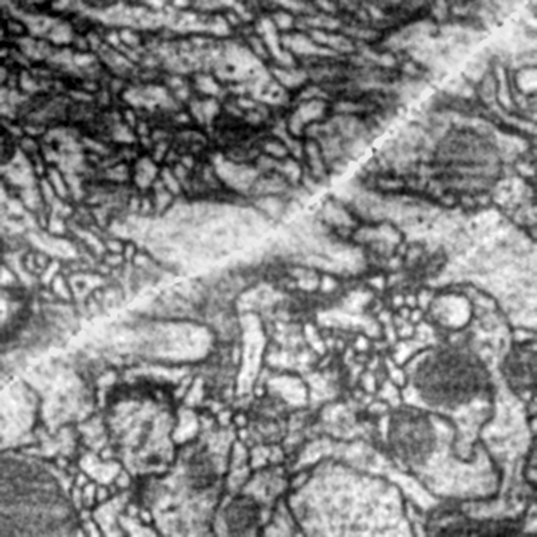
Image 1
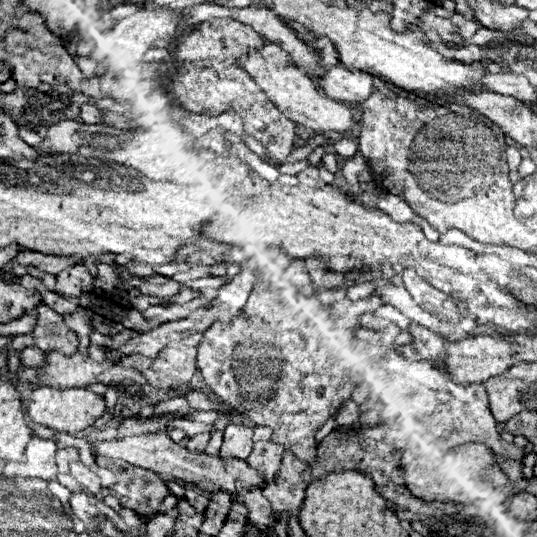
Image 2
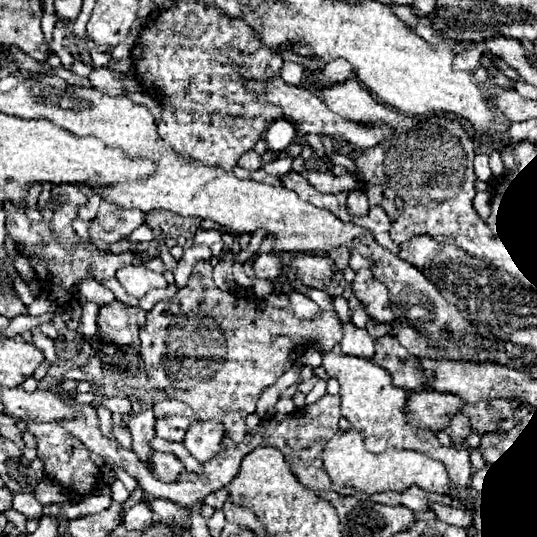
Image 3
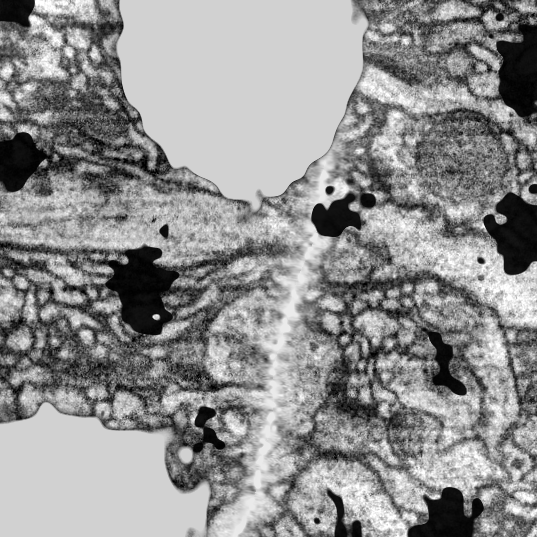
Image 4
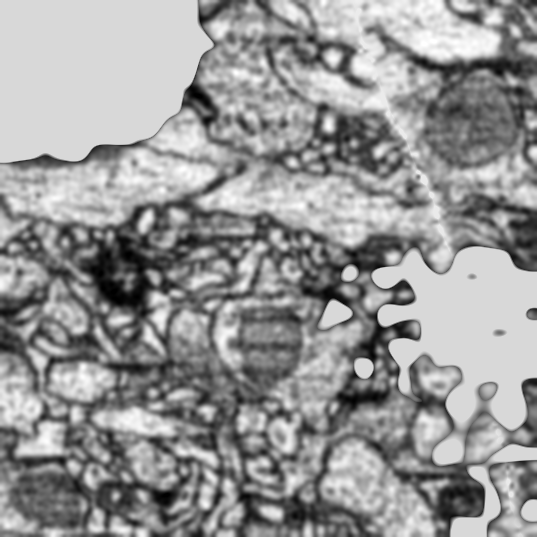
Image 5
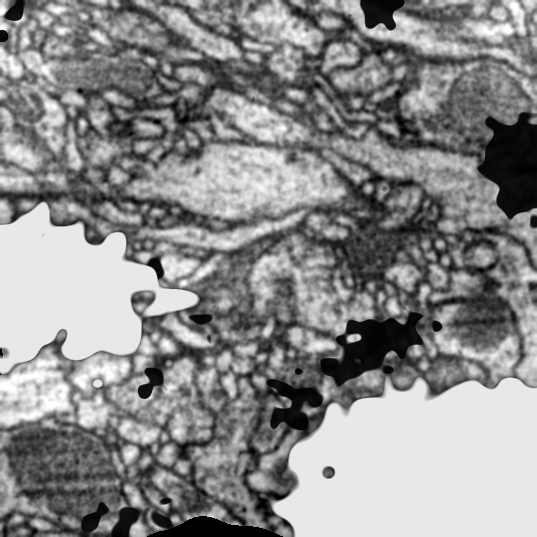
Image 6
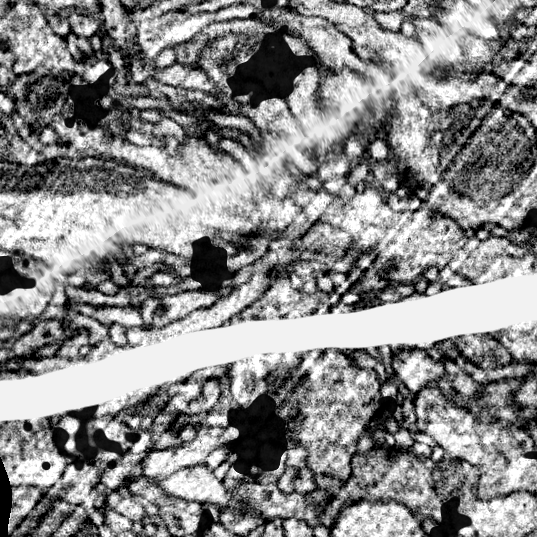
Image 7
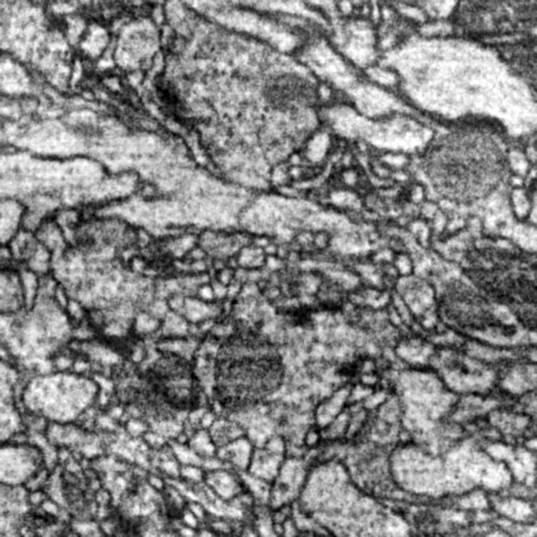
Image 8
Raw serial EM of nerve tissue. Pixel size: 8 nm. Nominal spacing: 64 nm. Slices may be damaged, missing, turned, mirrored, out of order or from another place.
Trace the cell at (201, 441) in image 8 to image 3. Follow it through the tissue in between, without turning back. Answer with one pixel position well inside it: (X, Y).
(142, 429)

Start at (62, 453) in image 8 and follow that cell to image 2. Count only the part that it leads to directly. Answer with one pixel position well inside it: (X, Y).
(82, 473)

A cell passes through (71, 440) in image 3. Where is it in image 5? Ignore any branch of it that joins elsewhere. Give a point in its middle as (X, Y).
(154, 468)

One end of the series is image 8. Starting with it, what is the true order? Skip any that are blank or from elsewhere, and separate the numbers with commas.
8, 3, 5, 2, 7, 4, 6, 1

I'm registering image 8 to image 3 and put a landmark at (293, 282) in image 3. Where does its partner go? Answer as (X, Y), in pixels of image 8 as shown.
(341, 293)

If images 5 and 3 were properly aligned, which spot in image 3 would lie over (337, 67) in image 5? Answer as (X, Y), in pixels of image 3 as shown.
(292, 79)

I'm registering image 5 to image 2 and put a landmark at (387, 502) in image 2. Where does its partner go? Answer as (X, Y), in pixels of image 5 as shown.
(403, 469)

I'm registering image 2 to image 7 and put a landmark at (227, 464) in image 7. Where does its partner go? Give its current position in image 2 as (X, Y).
(194, 435)

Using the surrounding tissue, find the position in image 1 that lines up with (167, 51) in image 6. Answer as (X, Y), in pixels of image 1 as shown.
(138, 97)

